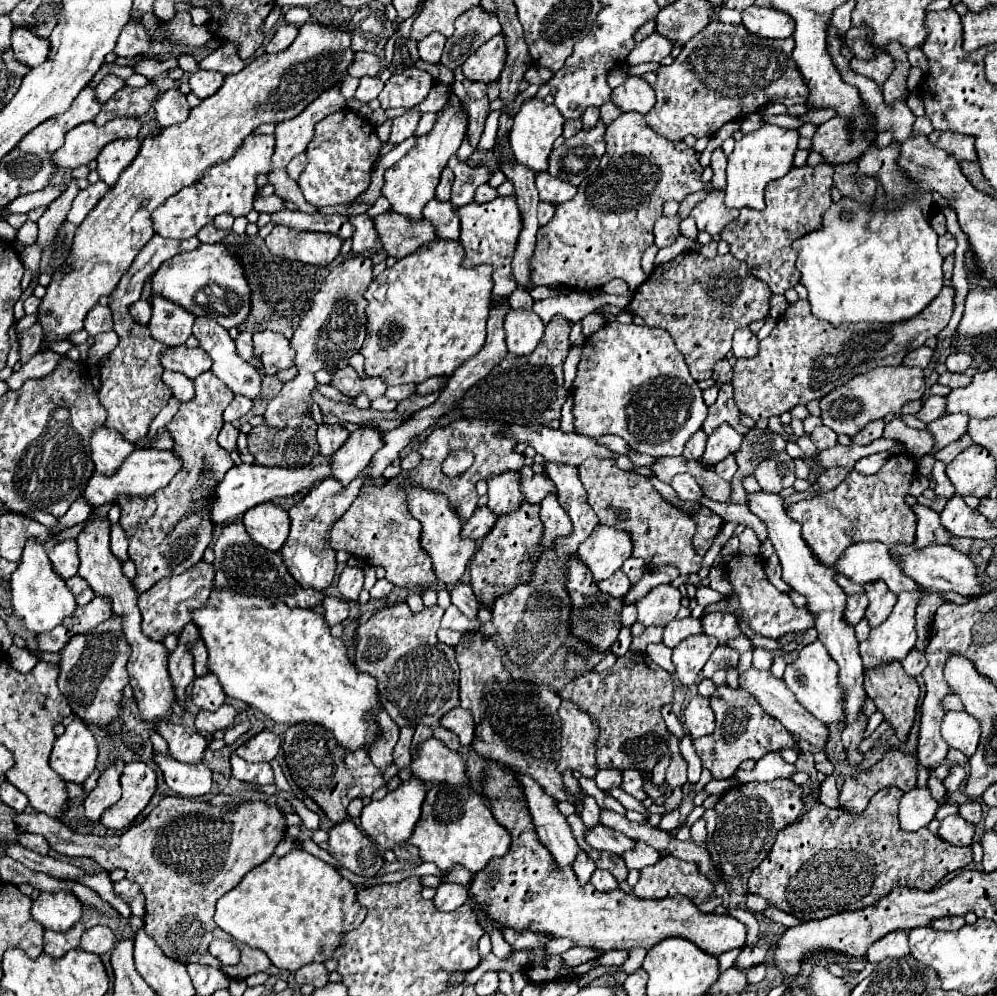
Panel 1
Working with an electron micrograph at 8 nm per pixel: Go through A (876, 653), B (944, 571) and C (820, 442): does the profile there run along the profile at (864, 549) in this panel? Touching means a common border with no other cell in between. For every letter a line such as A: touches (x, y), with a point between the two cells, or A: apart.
A: touches (908, 591)
B: touches (902, 569)
C: apart

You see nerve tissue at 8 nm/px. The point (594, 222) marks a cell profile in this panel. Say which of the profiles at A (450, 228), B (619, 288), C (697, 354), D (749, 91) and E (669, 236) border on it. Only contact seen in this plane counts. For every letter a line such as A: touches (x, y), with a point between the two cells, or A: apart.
A: apart
B: touches (619, 279)
C: touches (641, 284)
D: touches (658, 133)
E: touches (652, 228)

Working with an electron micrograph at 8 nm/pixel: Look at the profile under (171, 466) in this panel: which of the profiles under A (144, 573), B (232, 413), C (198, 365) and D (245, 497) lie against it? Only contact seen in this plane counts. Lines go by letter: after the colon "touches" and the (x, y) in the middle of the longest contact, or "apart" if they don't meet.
A: touches (159, 488)
B: apart
C: apart
D: apart

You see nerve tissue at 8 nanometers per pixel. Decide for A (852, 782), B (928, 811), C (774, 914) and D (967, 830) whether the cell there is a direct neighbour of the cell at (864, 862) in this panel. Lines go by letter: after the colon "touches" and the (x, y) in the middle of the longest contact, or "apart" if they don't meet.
A: touches (870, 799)
B: touches (898, 819)
C: touches (786, 912)
D: touches (950, 843)

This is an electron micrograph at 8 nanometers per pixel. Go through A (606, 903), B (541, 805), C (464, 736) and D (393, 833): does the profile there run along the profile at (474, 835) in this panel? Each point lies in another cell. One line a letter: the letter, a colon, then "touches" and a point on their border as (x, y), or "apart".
A: touches (509, 846)
B: apart
C: apart
D: touches (420, 814)

